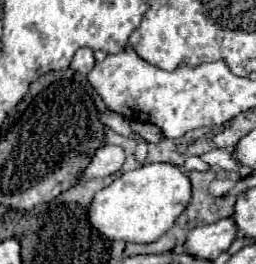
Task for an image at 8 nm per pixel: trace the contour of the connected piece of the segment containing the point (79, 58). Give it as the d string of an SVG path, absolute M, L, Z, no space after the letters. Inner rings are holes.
M80 48L76 54L74 54L74 60L72 60L72 68L82 72L82 74L88 74L94 66L94 52L90 48Z

